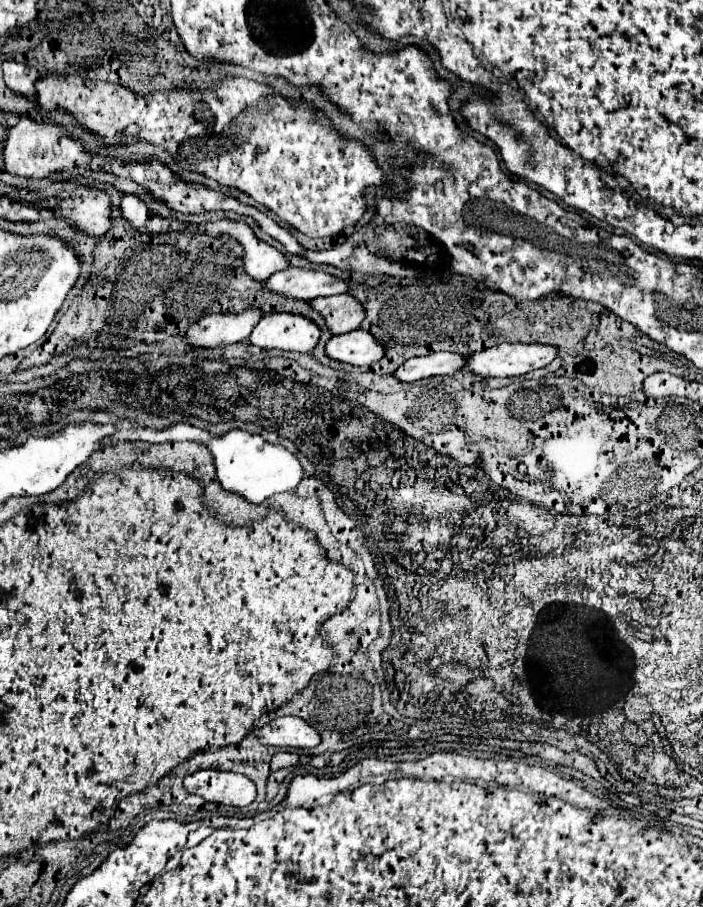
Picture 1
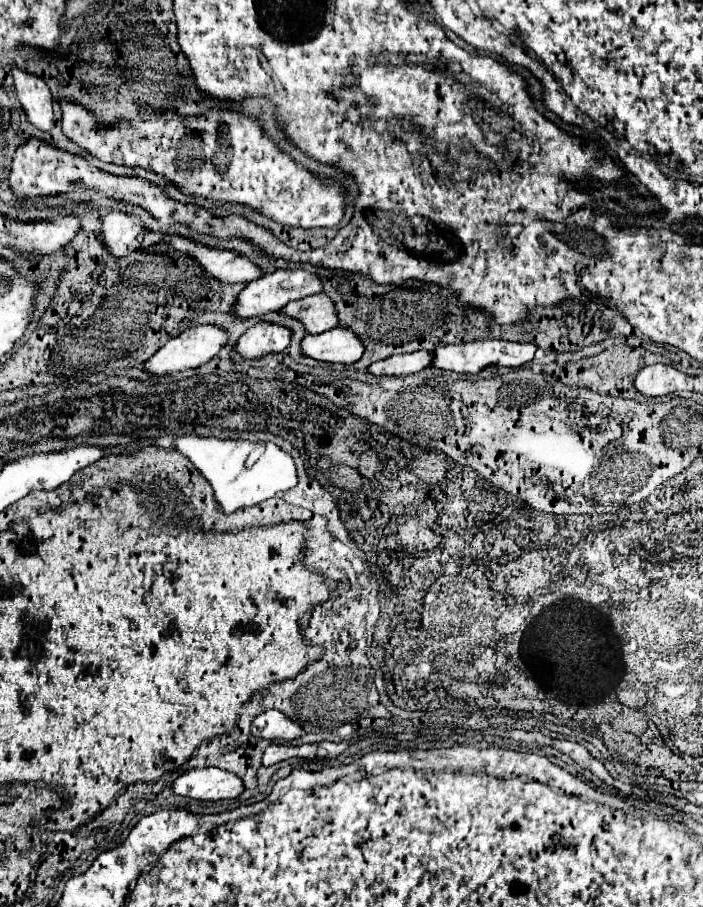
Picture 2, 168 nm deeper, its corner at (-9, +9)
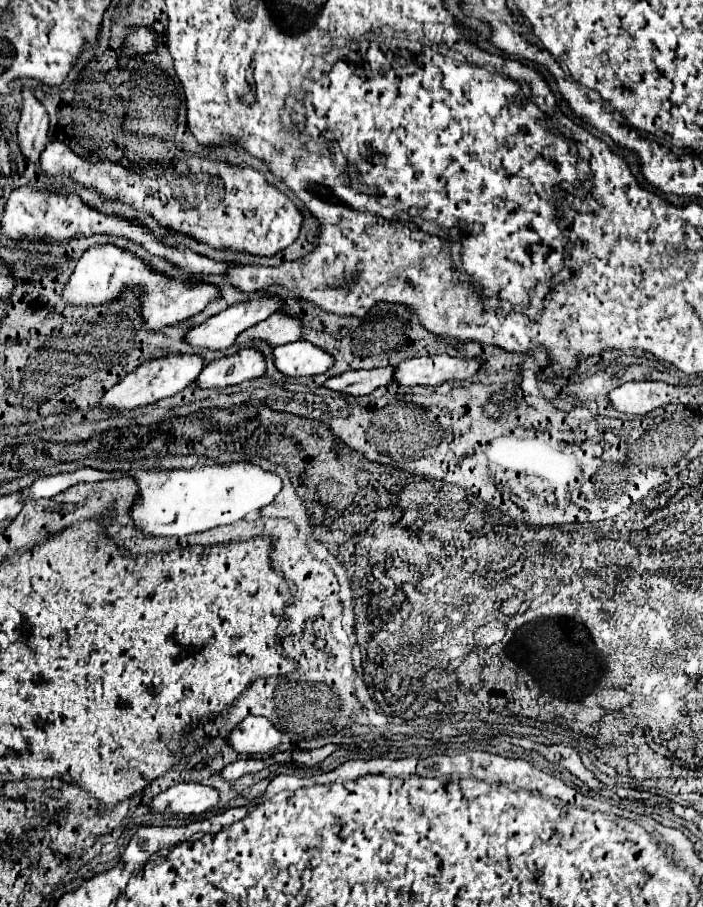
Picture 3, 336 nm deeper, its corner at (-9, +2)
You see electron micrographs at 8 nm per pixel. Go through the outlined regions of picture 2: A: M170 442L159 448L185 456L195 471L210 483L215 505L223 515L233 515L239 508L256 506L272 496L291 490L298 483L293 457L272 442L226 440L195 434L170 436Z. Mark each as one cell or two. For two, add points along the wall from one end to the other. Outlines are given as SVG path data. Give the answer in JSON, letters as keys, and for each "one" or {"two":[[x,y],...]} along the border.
{"A":"one"}

